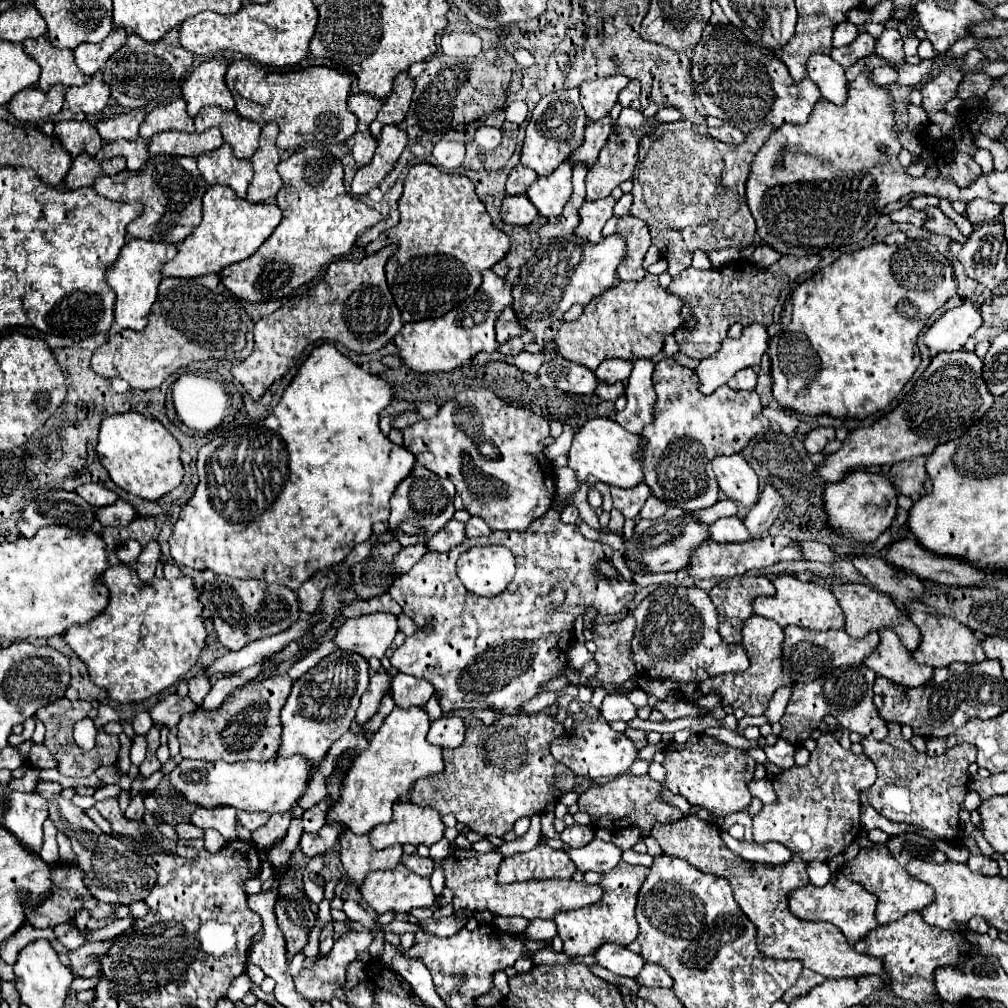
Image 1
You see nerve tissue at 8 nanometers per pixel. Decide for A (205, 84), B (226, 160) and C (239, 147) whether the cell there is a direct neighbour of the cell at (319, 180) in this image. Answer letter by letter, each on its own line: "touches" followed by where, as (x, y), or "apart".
A: apart
B: apart
C: apart

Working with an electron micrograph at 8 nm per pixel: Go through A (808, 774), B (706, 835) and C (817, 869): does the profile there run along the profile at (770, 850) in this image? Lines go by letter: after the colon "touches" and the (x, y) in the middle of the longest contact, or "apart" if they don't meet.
A: touches (776, 842)
B: touches (747, 859)
C: apart

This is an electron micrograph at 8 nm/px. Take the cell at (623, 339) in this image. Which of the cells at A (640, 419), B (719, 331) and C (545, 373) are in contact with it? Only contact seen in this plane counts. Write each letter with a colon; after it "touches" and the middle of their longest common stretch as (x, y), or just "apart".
A: touches (641, 358)
B: touches (683, 303)
C: touches (574, 361)

